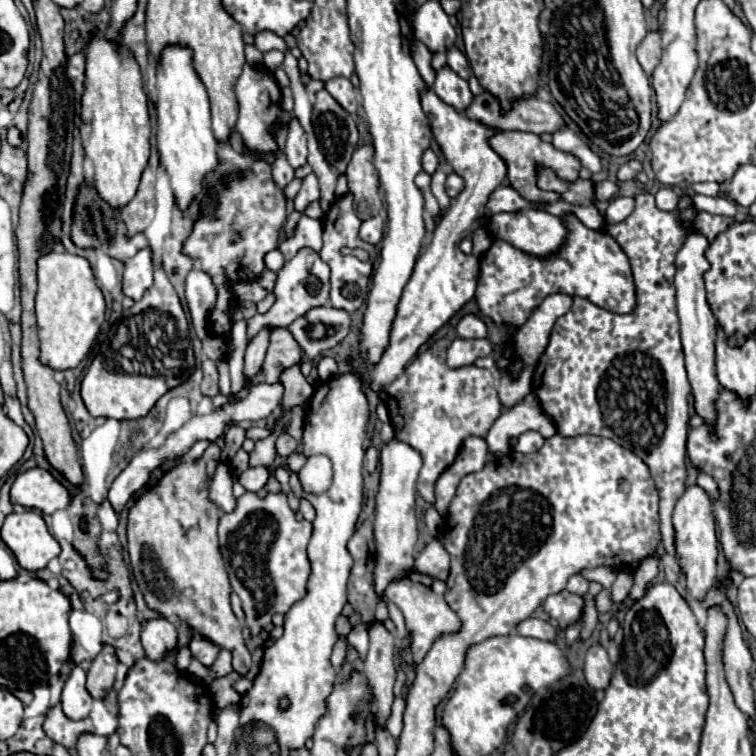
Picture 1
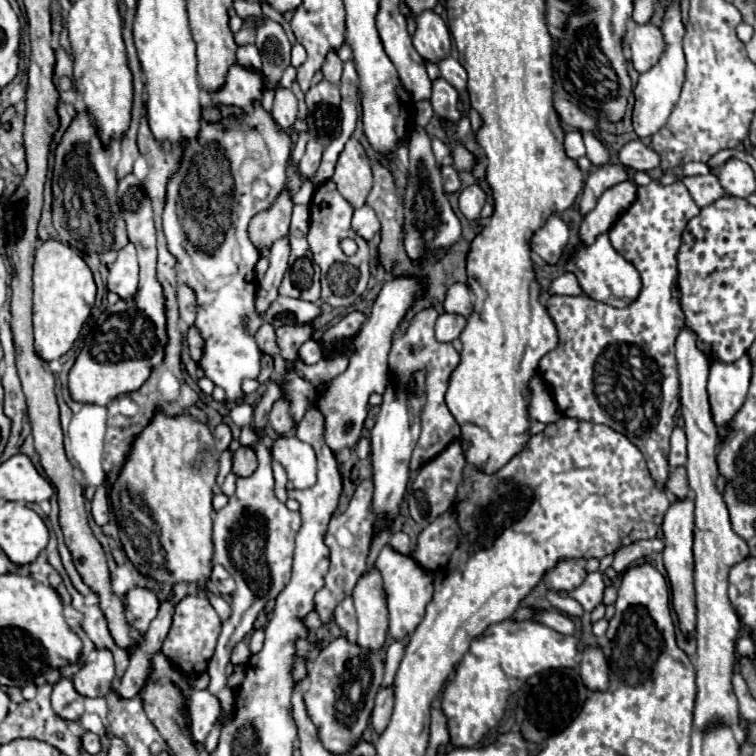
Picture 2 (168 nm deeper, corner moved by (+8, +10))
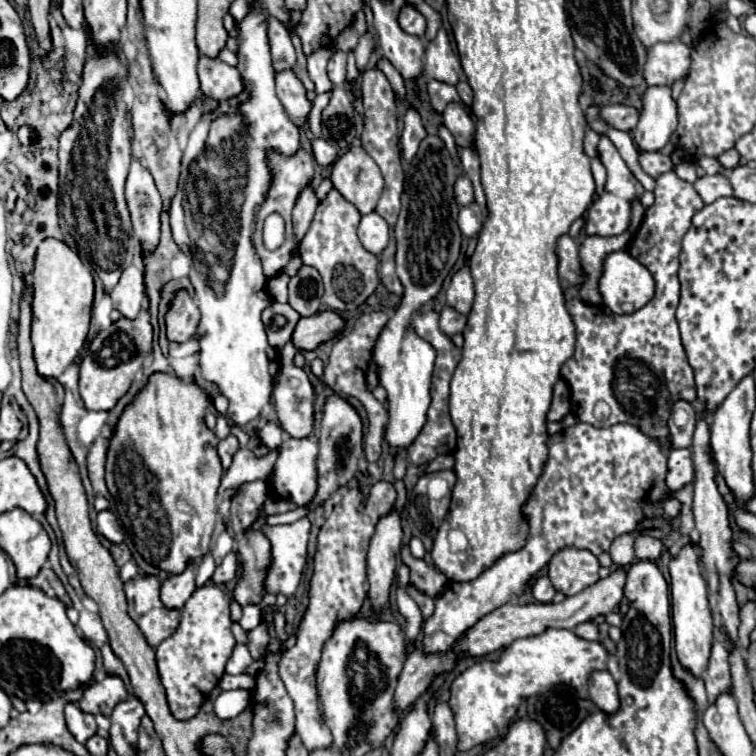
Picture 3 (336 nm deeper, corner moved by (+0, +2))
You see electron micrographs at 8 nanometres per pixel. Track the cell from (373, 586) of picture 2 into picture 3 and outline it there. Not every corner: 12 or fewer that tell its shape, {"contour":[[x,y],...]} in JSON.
{"contour":[[392,508],[368,550],[368,592],[382,610],[402,546],[400,514]]}

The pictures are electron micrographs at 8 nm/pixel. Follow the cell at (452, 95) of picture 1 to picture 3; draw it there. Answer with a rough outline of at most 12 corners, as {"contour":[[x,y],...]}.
{"contour":[[448,104],[444,126],[458,146],[472,146],[474,122],[462,104]]}

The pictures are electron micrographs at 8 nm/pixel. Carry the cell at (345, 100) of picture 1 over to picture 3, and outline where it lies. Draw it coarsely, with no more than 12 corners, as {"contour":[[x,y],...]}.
{"contour":[[336,50],[328,60],[334,86],[346,80],[346,52]]}

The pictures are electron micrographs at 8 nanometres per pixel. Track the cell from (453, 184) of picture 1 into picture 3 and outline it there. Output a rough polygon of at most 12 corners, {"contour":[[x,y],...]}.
{"contour":[[458,176],[454,198],[460,206],[474,202],[472,182]]}

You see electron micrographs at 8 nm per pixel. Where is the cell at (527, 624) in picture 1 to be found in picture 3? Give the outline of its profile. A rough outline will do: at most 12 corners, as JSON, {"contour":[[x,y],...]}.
{"contour":[[592,622],[576,626],[580,638],[598,640],[598,626]]}

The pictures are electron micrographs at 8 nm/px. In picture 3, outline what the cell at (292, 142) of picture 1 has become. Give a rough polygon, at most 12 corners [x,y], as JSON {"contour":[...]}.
{"contour":[[294,70],[276,72],[276,94],[302,126],[312,104]]}

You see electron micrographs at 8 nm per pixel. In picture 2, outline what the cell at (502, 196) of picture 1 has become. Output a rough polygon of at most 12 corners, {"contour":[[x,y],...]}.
{"contour":[[478,184],[462,190],[462,214],[478,220],[478,212],[486,204],[486,192]]}

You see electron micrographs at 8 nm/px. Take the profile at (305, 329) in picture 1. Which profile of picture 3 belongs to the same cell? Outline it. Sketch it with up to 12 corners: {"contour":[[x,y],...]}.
{"contour":[[272,300],[262,310],[270,346],[282,350],[300,314]]}

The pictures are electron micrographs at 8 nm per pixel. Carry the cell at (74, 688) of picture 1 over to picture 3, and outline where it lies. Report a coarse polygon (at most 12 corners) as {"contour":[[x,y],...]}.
{"contour":[[66,706],[66,726],[84,744],[96,734],[92,714]]}

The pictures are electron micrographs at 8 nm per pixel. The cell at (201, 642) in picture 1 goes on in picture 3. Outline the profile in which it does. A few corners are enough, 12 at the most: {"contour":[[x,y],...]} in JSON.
{"contour":[[196,588],[156,648],[170,714],[190,720],[236,640],[228,596]]}

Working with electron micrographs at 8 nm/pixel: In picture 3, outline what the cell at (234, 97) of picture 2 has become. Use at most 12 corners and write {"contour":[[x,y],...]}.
{"contour":[[198,58],[200,90],[216,100],[244,88],[236,68]]}

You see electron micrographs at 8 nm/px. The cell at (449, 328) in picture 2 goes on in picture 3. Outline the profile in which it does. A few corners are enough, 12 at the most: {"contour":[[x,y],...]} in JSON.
{"contour":[[444,306],[440,328],[446,336],[462,332],[466,316]]}

